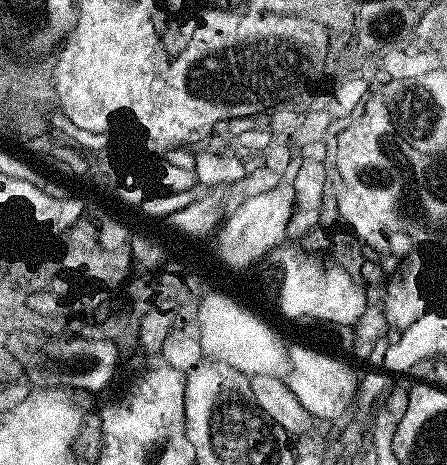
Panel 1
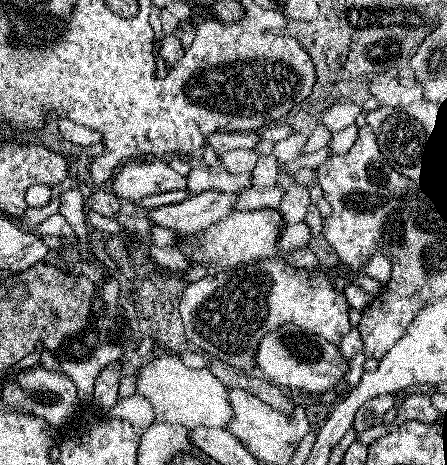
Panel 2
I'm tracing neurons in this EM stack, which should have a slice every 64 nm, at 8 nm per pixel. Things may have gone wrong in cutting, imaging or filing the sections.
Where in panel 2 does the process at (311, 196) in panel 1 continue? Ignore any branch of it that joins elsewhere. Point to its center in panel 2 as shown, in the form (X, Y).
(296, 203)

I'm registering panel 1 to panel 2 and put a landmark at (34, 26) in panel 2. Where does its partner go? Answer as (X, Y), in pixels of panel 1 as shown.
(33, 27)

